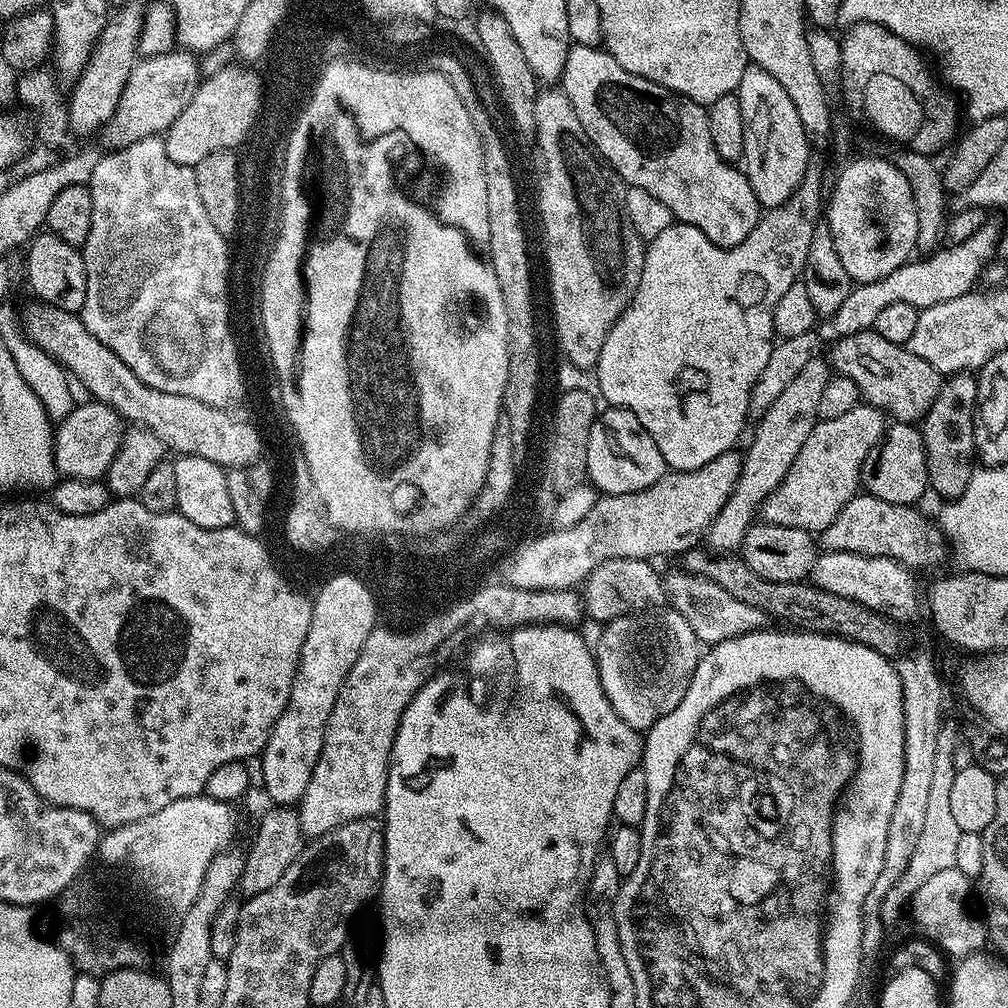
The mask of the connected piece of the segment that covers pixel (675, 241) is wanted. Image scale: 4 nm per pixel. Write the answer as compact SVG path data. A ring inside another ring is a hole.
M779 204L776 208L767 209L761 215L760 220L756 223L756 227L750 230L750 234L742 242L738 242L738 246L733 248L723 248L718 246L714 242L710 242L710 238L706 238L706 234L702 234L702 230L698 230L694 226L689 224L681 224L679 222L674 222L666 230L662 230L662 234L658 234L654 239L647 241L646 247L644 249L644 269L640 275L640 285L638 290L634 294L631 304L629 304L627 310L620 315L618 322L614 322L612 329L606 334L606 338L602 342L602 350L600 351L600 356L596 359L596 367L594 369L594 375L596 375L596 380L600 383L599 395L602 397L604 395L603 403L605 405L611 406L613 408L625 408L630 410L638 418L638 422L642 422L642 426L646 426L646 430L650 434L650 438L654 438L654 442L658 446L658 450L662 450L662 458L664 459L665 465L671 471L674 472L689 472L690 470L698 470L698 466L706 466L706 462L714 462L714 458L718 458L718 454L723 452L733 451L737 447L736 439L744 432L744 423L750 420L749 408L750 408L750 398L751 390L759 375L762 374L762 370L766 367L766 362L770 359L770 354L774 345L774 333L775 328L775 310L778 306L779 300L782 298L782 294L786 294L786 290L790 290L790 286L794 286L804 275L804 267L806 266L806 254L810 254L810 238L814 238L814 232L800 232L800 236L792 236L792 230L784 228L784 204Z

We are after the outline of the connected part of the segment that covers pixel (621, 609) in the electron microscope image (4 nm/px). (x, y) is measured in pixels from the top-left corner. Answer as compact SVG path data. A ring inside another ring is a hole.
M614 558L602 562L588 575L582 585L582 603L585 613L599 622L613 620L615 616L628 616L631 612L646 612L665 603L664 582L656 573L655 563L634 558Z

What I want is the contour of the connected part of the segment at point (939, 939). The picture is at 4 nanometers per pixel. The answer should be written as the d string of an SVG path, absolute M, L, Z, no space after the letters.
M951 868L933 874L912 899L910 916L912 912L917 926L925 932L921 933L949 957L971 956L985 947L986 925L977 909L976 912L972 909L972 896L974 900L973 881L966 874L962 874L962 870Z

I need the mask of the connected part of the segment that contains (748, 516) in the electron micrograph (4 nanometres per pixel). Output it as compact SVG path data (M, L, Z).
M820 358L808 360L774 404L759 417L757 424L760 425L748 444L748 453L743 453L740 462L736 489L730 498L726 498L726 506L722 506L706 533L707 547L713 553L735 553L739 549L740 543L746 538L746 530L757 519L761 502L784 481L794 458L798 458L802 442L806 442L818 419L818 402L822 398L822 390L826 390L830 375L829 365L825 361L824 364Z

